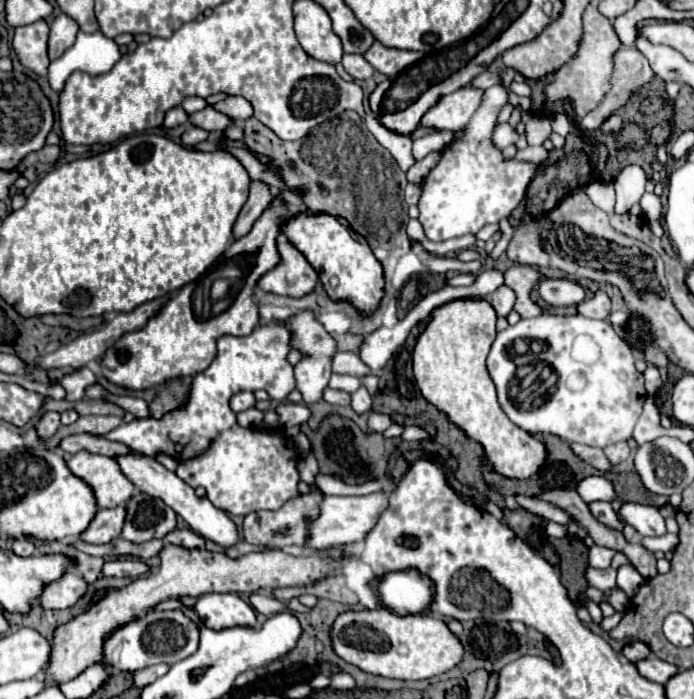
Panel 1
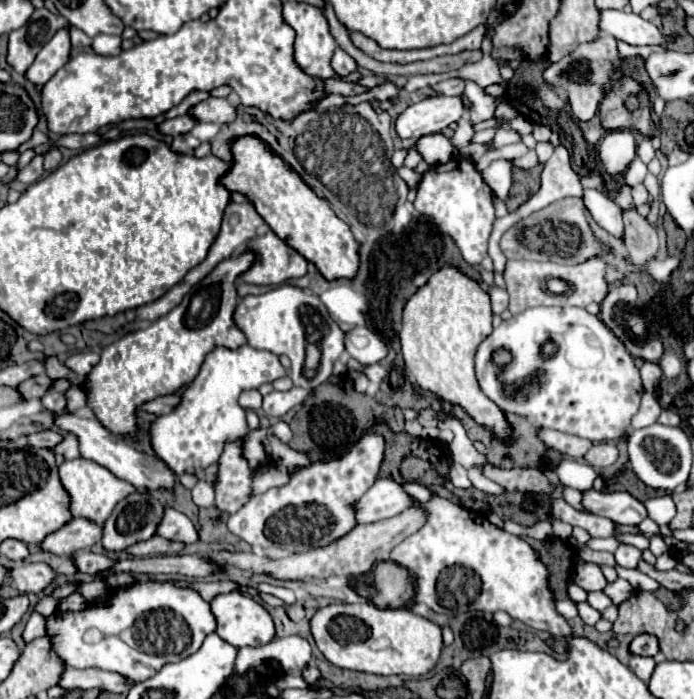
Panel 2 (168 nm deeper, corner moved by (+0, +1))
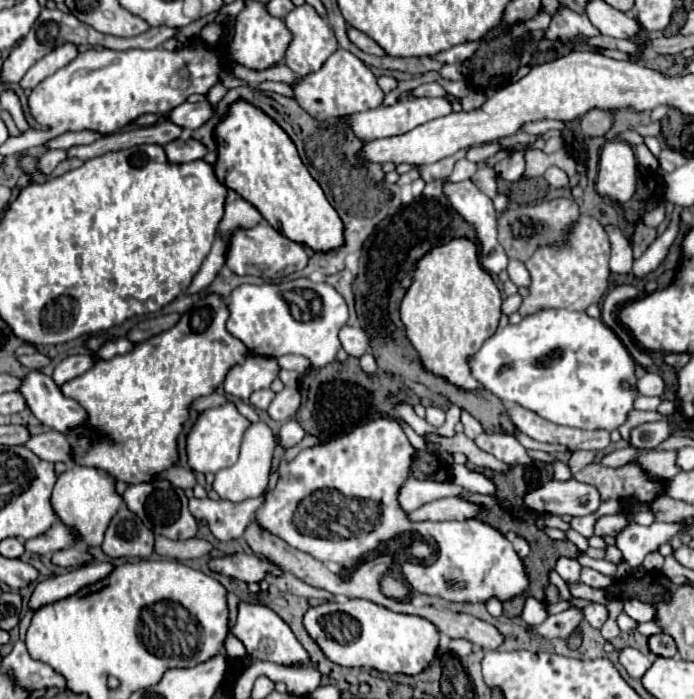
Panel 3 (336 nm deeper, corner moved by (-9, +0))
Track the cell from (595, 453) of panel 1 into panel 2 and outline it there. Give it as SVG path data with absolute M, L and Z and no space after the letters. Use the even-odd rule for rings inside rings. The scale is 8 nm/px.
M541 429L539 437L549 447L557 449L559 453L563 453L565 457L571 457L571 459L583 459L585 453L591 449L591 441L585 441L581 437L567 435L561 431L553 431L553 429Z

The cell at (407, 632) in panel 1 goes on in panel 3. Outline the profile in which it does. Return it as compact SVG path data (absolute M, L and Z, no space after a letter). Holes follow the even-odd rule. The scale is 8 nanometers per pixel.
M368 600L324 602L304 614L304 628L316 640L322 654L340 666L368 666L388 674L418 674L438 650L438 630L420 616L396 614Z

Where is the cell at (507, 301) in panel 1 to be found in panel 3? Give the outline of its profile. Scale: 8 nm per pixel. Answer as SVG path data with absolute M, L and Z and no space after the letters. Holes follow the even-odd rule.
M514 294L514 296L504 298L504 302L502 302L502 314L510 316L512 312L516 312L520 308L520 304L522 304L522 296L520 294Z

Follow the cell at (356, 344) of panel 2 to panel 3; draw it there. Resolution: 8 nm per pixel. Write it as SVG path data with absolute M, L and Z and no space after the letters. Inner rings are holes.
M344 326L338 332L338 338L340 338L342 348L348 352L348 356L360 358L366 352L366 348L370 346L370 338L364 334L364 330L360 326Z

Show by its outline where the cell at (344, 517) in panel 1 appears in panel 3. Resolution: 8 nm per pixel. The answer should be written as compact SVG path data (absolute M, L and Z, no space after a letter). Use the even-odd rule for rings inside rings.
M408 478L400 490L400 504L404 510L410 512L410 510L416 510L418 506L432 502L432 500L446 498L446 496L458 496L458 494L462 494L462 488L452 482Z

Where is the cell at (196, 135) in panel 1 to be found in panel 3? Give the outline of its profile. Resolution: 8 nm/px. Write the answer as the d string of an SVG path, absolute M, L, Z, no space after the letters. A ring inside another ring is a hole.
M184 138L184 140L174 140L164 146L166 150L166 160L170 164L182 164L182 162L192 162L198 158L204 158L206 146L194 138Z

